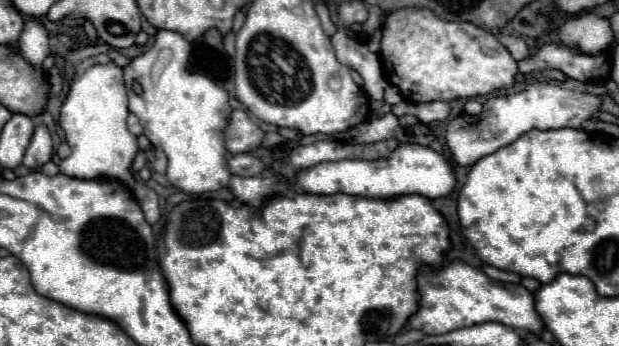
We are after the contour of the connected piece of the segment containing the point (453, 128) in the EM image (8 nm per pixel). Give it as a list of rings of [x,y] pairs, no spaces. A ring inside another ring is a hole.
[[[567,80],[563,84],[531,84],[523,92],[491,98],[483,104],[483,112],[479,116],[455,116],[445,130],[445,140],[453,154],[453,160],[461,166],[471,166],[479,158],[515,142],[529,130],[579,128],[583,120],[591,118],[597,112],[599,104],[601,100],[587,94],[585,84],[577,80]]]

